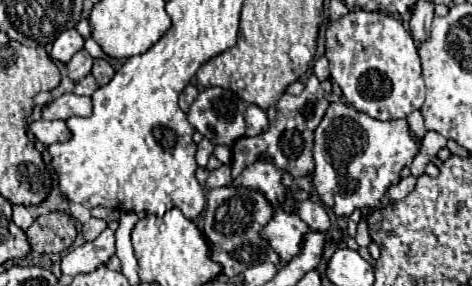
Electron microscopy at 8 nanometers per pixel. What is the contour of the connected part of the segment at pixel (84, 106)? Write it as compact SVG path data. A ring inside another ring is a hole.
M62 94L58 100L50 102L42 110L42 118L46 120L68 120L70 116L90 116L92 114L92 100L88 96L78 94Z

